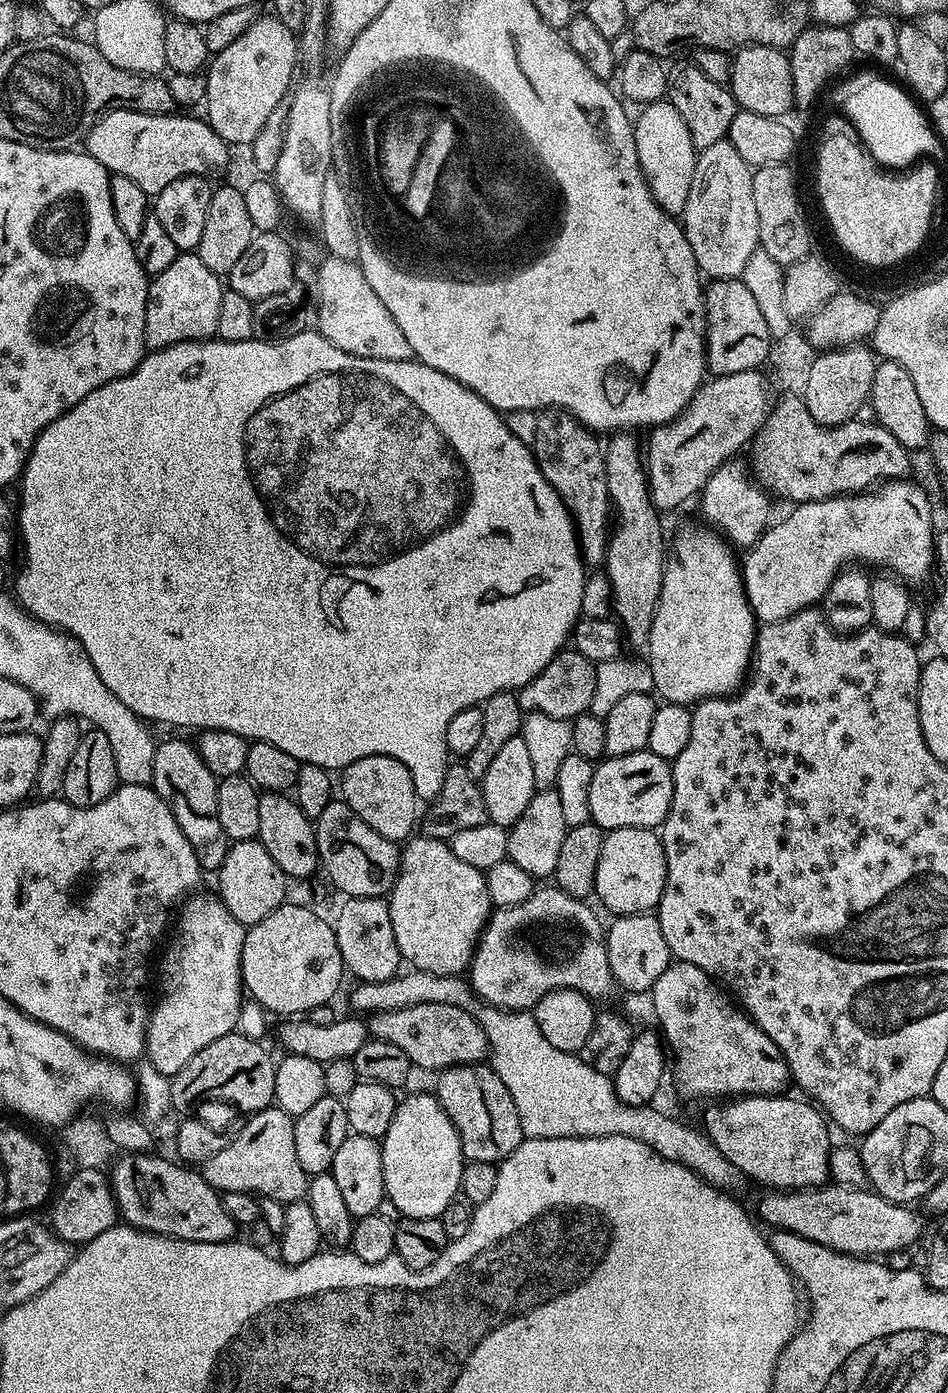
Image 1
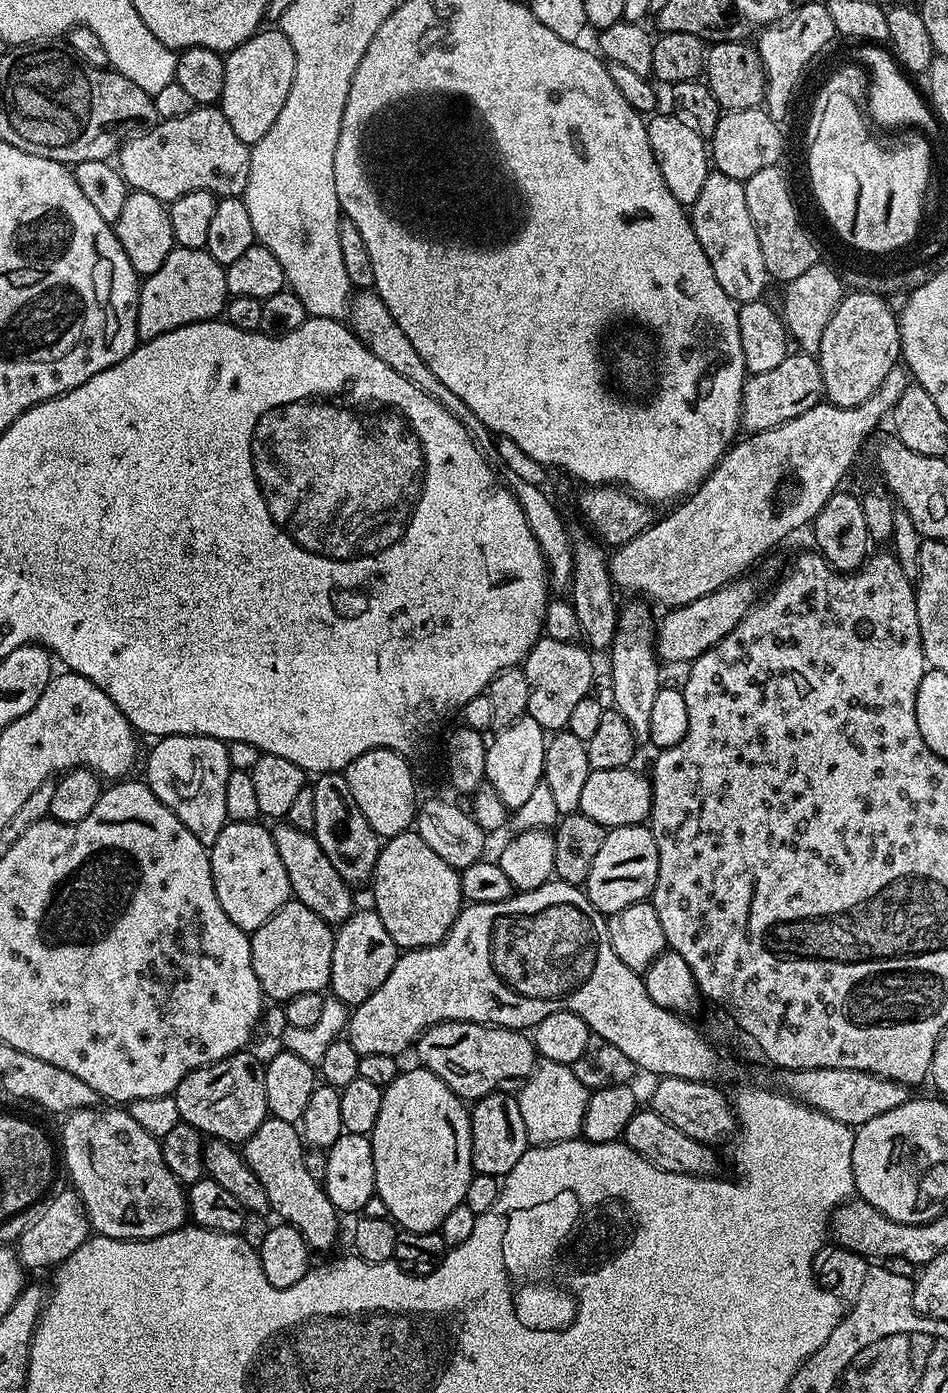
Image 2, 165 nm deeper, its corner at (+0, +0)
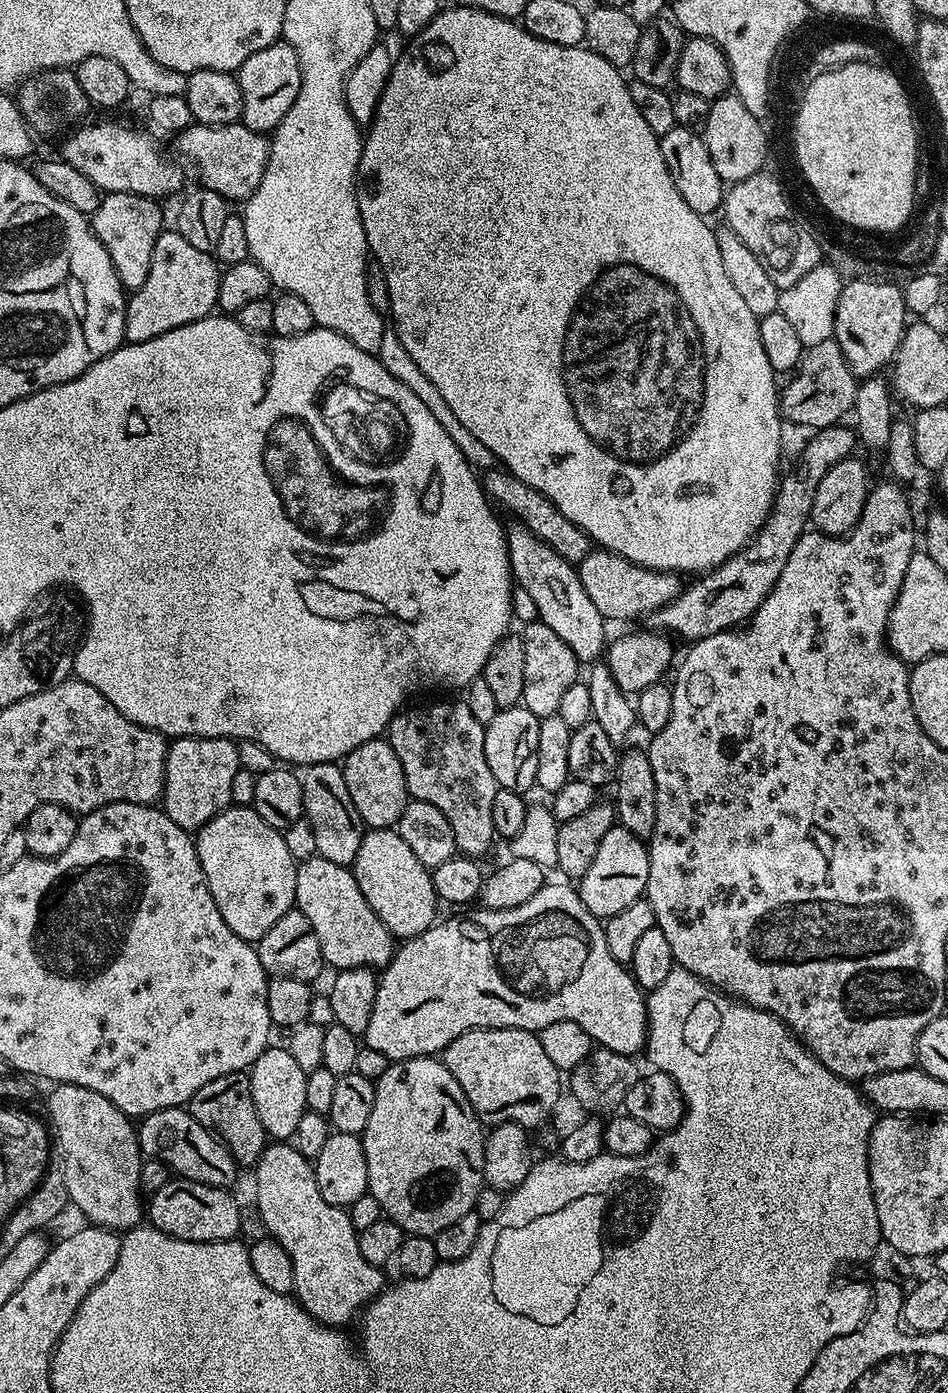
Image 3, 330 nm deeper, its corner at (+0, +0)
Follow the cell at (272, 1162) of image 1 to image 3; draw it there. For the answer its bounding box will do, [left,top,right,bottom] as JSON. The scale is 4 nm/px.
[254,1142,386,1326]

